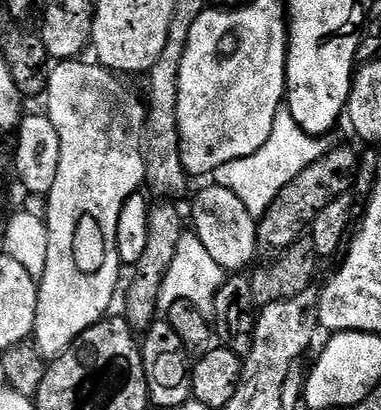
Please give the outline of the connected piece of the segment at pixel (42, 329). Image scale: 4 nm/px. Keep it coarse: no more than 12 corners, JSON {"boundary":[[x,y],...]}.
{"boundary":[[83,58],[47,73],[61,142],[33,333],[112,311],[115,227],[147,179],[146,103]]}

